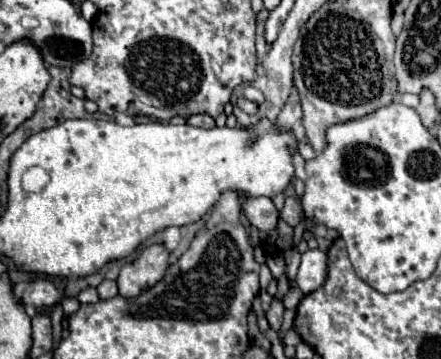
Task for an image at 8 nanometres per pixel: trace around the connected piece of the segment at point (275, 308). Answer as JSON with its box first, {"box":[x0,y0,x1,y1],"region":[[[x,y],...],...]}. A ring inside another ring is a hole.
{"box":[265,297,285,333],"region":[[[273,297],[271,307],[269,307],[267,313],[265,313],[271,329],[275,329],[277,333],[279,333],[279,329],[281,329],[281,321],[283,321],[283,309],[285,309],[285,307],[283,307],[283,301],[277,299],[277,297]]]}

